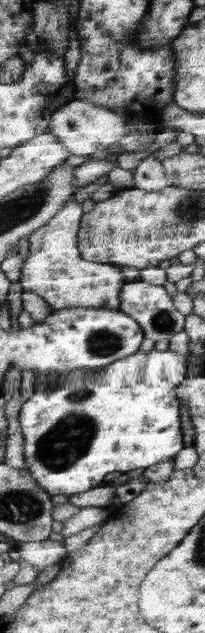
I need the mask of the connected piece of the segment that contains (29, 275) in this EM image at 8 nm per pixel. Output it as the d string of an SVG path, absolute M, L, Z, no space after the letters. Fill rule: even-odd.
M72 196L59 214L56 214L48 224L33 232L29 237L29 255L20 280L23 291L42 296L55 311L64 308L120 310L122 286L128 280L117 266L89 262L82 258L78 234L83 217L82 204Z

